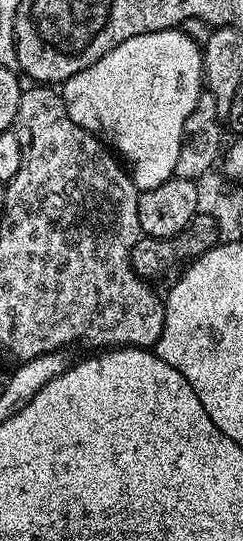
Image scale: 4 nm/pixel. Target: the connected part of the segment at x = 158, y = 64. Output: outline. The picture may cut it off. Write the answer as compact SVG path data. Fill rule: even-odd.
M177 27L136 34L136 38L120 42L116 50L108 50L100 62L92 62L88 70L72 74L72 78L68 78L60 88L68 118L72 118L76 126L94 133L117 153L139 192L147 192L174 179L176 160L180 158L184 122L188 122L188 114L196 110L196 102L204 91L199 41L194 41L188 33L182 31L186 30Z

